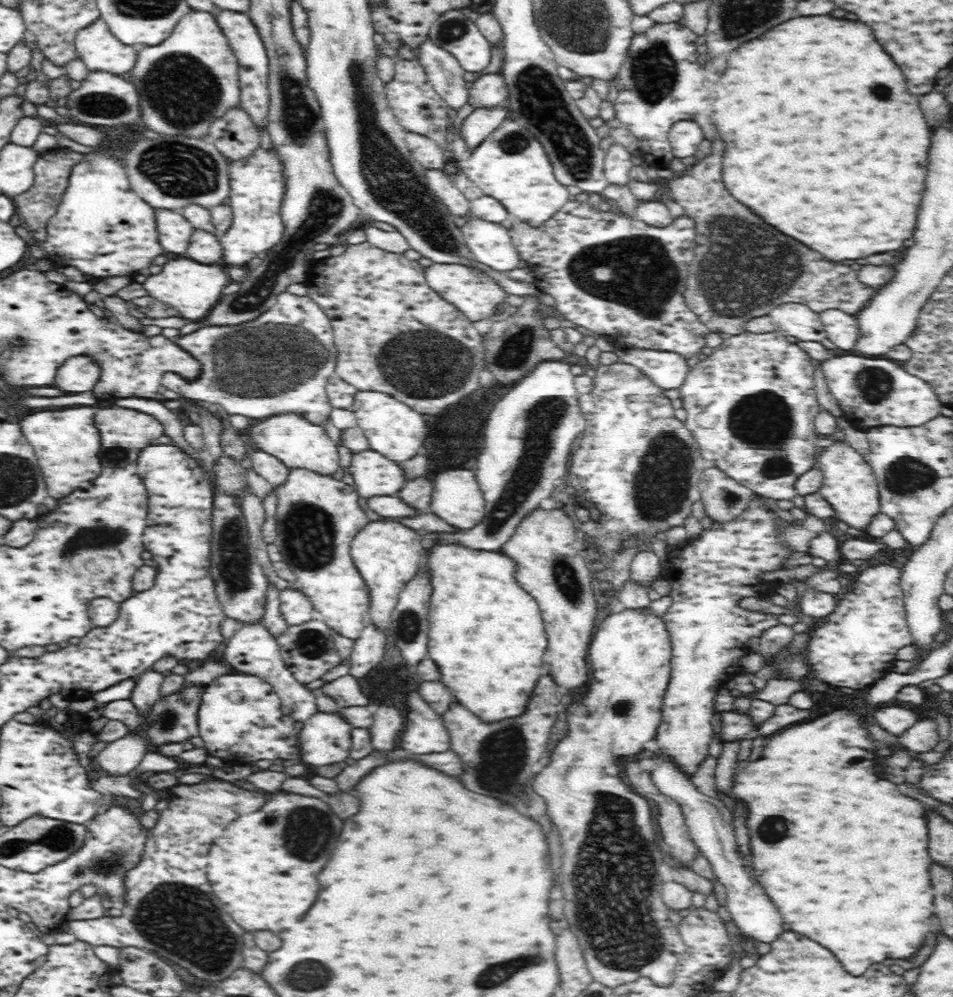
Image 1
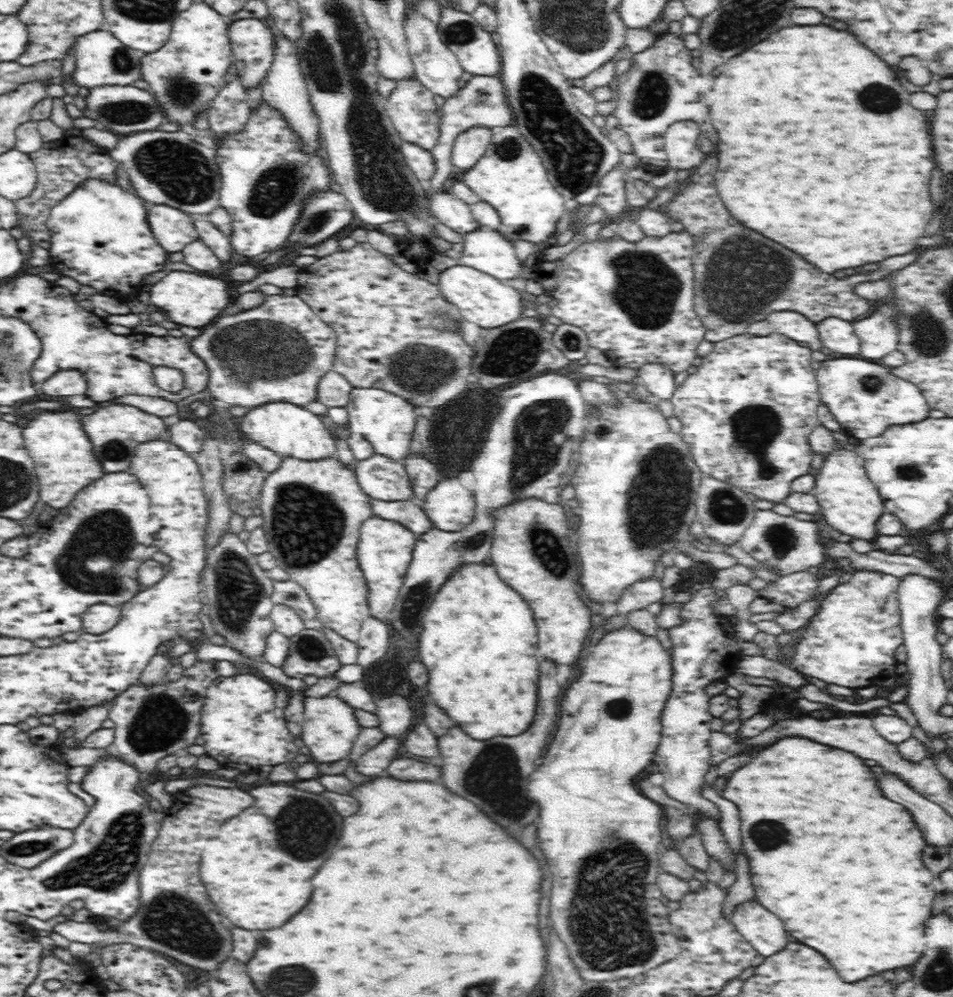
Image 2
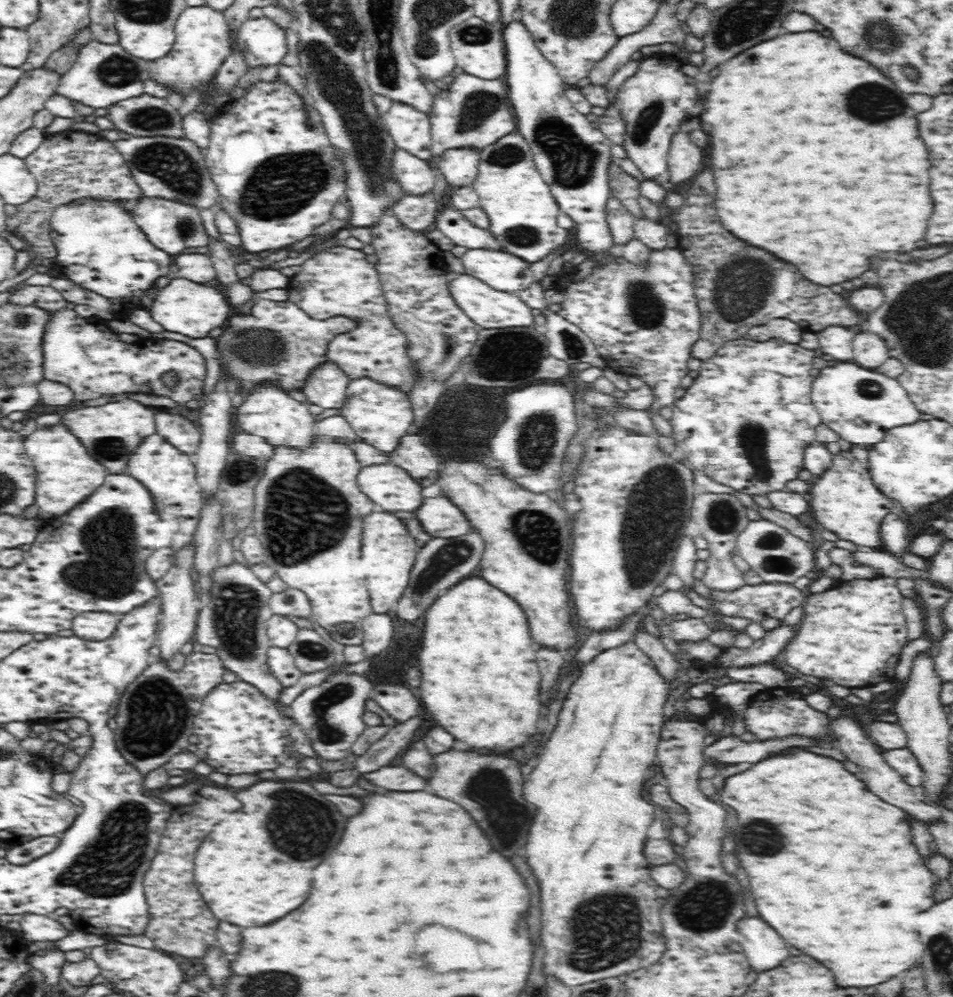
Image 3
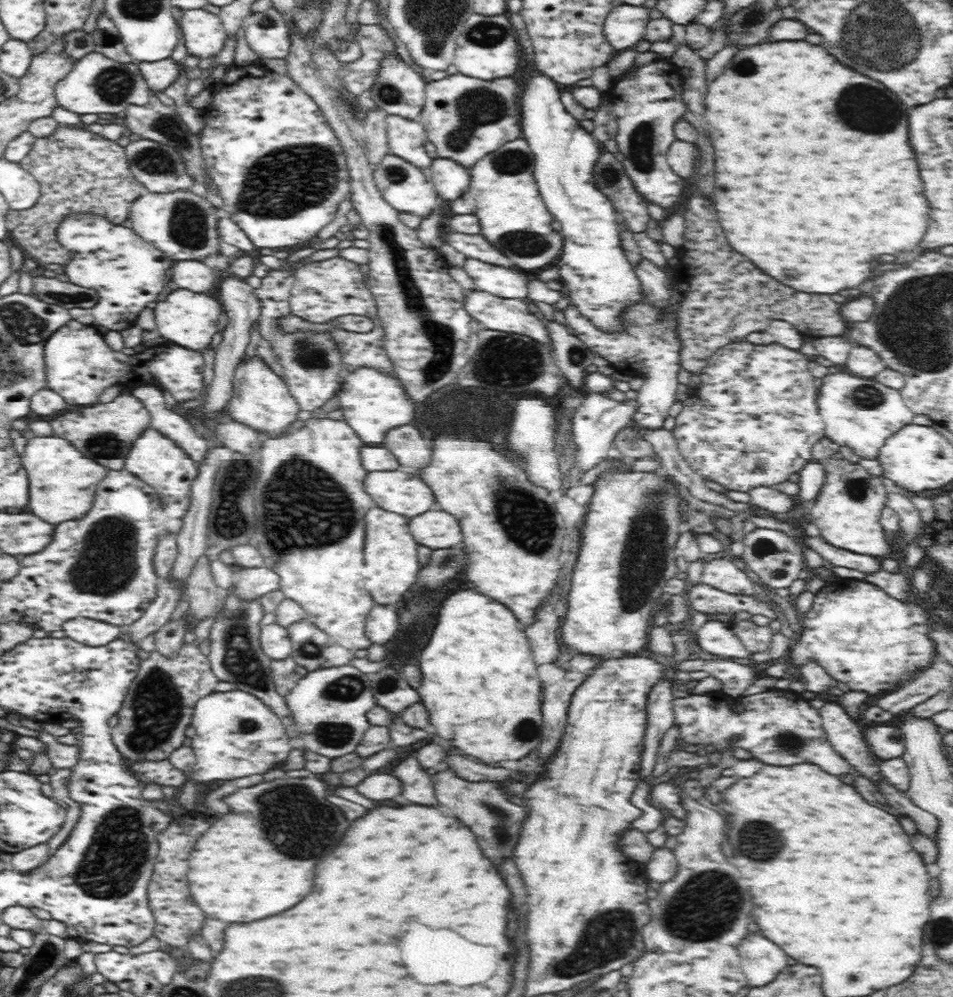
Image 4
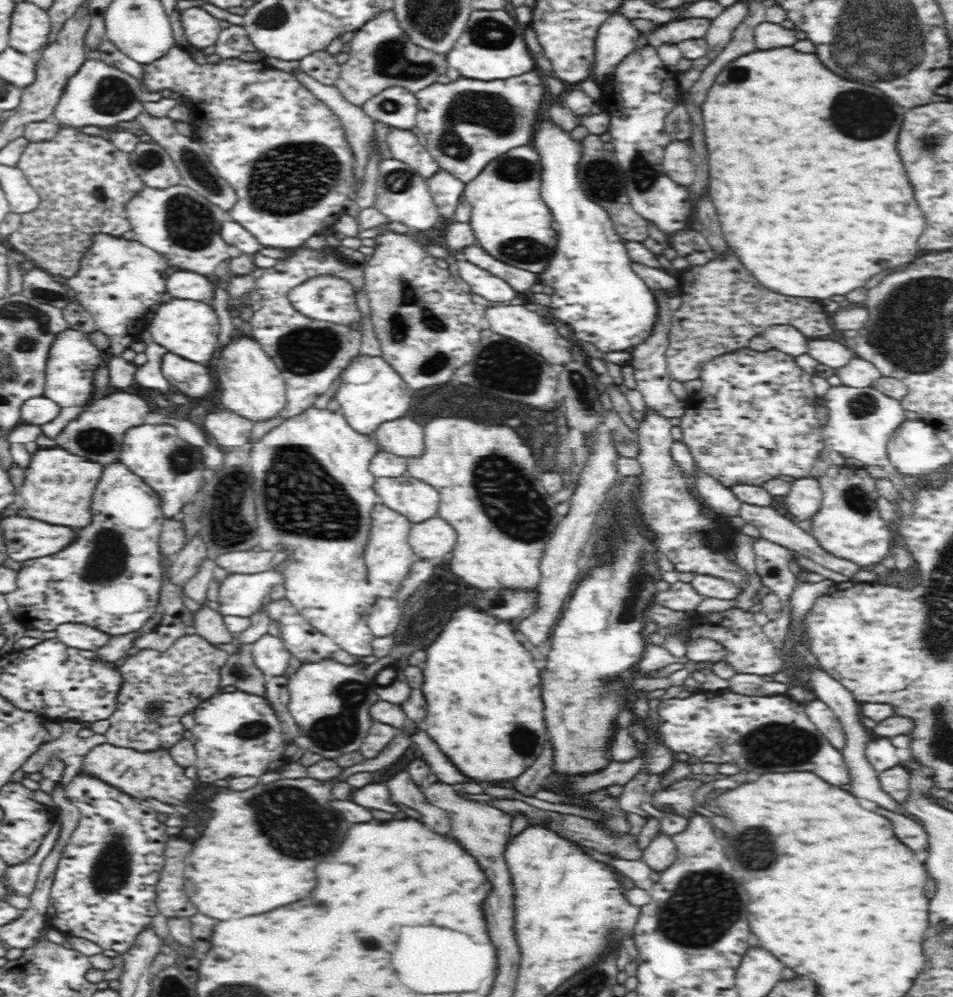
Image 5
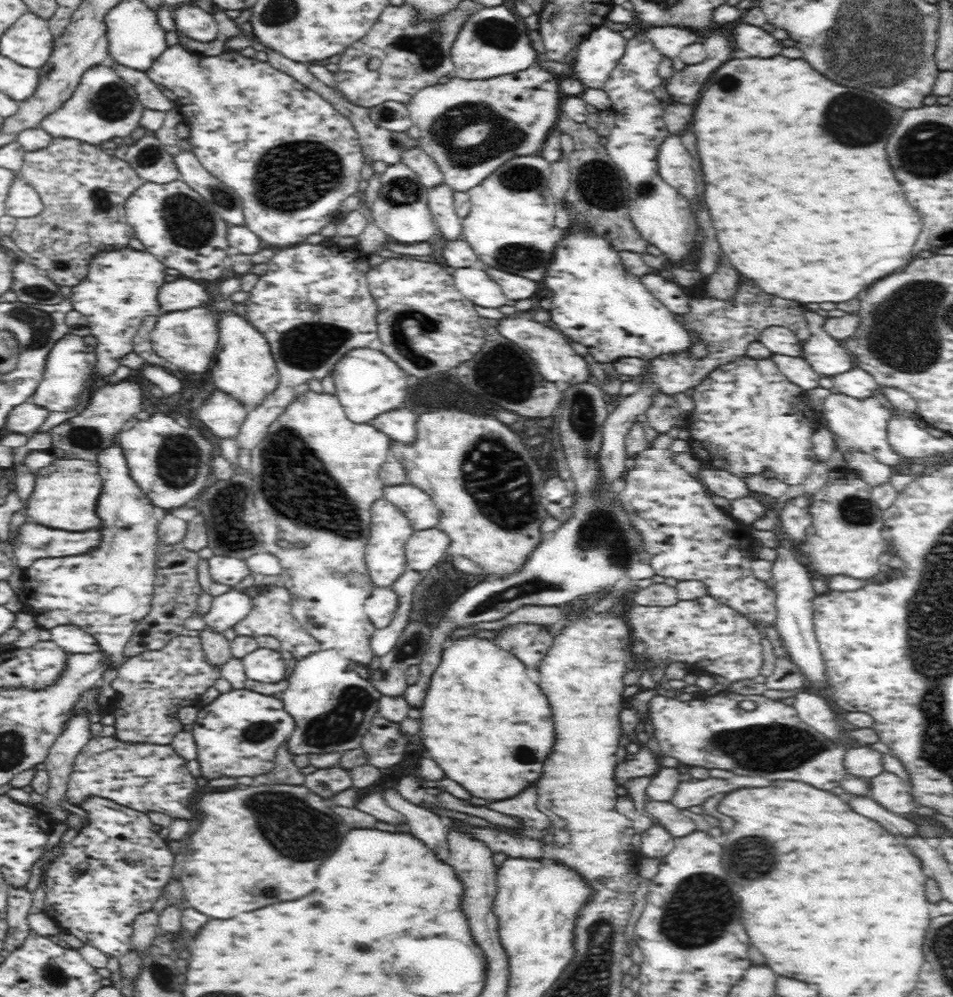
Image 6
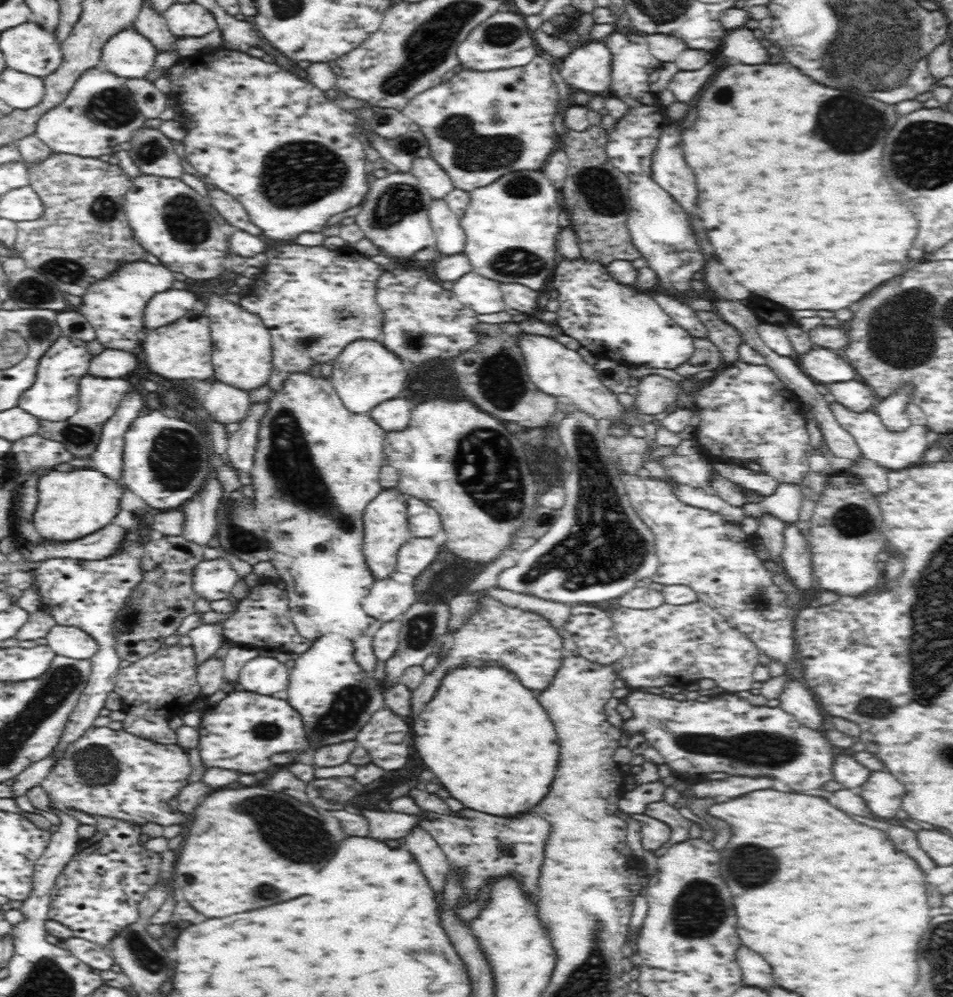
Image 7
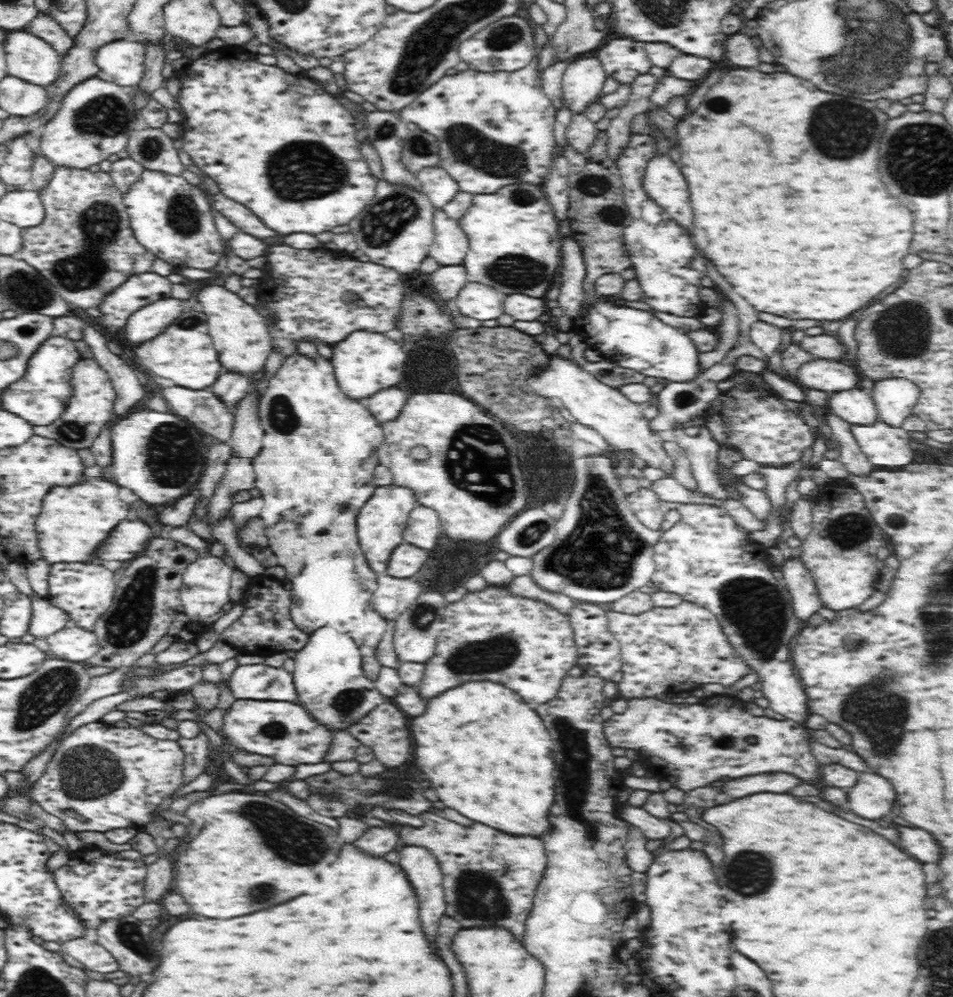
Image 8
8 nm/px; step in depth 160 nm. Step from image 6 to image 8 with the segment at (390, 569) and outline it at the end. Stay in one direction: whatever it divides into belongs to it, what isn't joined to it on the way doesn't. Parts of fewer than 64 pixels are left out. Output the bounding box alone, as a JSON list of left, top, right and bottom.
[356,485,419,574]

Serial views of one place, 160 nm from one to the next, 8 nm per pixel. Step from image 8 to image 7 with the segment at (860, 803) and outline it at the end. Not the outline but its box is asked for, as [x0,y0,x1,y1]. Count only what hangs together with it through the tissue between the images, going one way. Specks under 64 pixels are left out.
[862,770,904,818]

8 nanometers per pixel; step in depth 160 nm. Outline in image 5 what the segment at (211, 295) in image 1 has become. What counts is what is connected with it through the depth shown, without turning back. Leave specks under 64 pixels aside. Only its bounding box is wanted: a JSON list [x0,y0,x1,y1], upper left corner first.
[150,300,219,364]

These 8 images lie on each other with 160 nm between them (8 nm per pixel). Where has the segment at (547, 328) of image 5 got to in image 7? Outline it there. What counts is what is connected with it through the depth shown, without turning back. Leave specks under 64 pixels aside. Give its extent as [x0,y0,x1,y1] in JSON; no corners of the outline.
[518,334,625,424]

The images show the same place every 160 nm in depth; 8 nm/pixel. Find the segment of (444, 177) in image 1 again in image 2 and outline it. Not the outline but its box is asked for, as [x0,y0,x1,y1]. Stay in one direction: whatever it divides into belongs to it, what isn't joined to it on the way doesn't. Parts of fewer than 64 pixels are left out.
[429,188,480,235]

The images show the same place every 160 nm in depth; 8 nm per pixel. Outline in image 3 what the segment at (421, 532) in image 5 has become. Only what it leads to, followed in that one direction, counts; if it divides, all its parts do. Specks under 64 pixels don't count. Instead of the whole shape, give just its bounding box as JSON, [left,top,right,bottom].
[415,493,472,539]

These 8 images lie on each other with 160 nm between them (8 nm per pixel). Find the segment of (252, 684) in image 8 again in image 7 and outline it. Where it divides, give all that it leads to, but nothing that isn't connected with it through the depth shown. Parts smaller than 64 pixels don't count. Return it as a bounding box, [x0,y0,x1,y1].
[238,656,289,696]

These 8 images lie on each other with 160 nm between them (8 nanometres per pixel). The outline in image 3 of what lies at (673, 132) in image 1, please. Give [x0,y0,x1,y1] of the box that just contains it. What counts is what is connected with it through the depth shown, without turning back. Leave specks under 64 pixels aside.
[667,118,704,184]

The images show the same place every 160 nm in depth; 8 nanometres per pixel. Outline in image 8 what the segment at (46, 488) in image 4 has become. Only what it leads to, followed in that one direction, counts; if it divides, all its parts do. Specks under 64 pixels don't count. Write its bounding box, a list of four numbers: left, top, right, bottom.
[35,476,130,564]

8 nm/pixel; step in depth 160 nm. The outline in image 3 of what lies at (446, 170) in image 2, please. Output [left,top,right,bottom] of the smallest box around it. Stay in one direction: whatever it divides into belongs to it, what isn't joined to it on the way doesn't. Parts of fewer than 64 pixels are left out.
[392,73,516,233]

